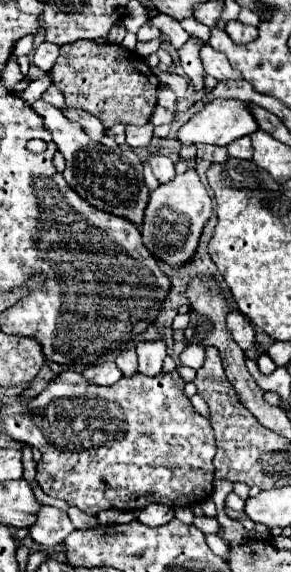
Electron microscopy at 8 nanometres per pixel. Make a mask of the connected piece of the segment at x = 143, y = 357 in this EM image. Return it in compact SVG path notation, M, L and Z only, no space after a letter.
M163 339L157 341L143 341L137 345L137 357L139 357L139 373L155 377L161 373L163 359L167 355L167 343Z

